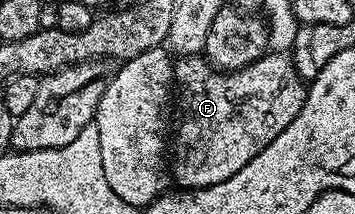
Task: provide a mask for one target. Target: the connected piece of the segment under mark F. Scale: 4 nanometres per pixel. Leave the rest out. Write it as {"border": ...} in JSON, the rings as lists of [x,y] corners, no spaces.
{"border":[[[265,53],[260,59],[254,61],[238,71],[222,73],[204,57],[187,55],[178,58],[173,63],[173,81],[175,95],[181,98],[181,120],[176,120],[177,136],[171,139],[171,179],[178,188],[196,189],[219,185],[219,181],[227,181],[227,177],[235,177],[243,165],[247,165],[295,117],[299,117],[299,109],[305,104],[306,84],[297,76],[297,70],[292,58],[285,53]]]}

